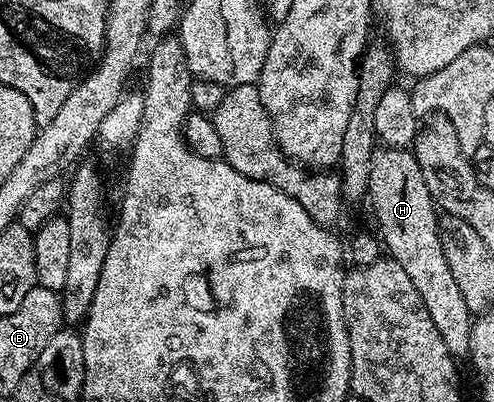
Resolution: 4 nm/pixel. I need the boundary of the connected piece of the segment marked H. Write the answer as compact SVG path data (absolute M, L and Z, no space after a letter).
M376 148L369 167L367 197L375 212L375 221L379 224L377 236L382 248L393 260L401 263L413 287L417 287L417 295L421 295L421 303L425 303L425 311L429 311L433 327L437 327L441 339L445 339L445 347L449 347L456 359L466 358L471 352L469 339L473 314L469 307L465 307L465 298L457 288L453 271L449 271L439 238L440 218L435 217L437 206L429 195L425 175L421 175L421 167L411 149Z

